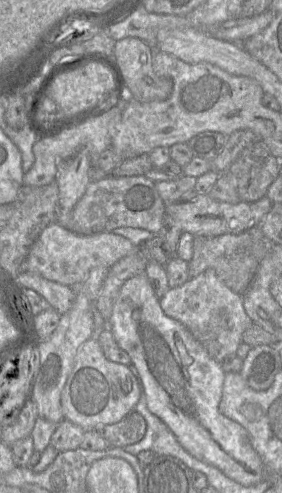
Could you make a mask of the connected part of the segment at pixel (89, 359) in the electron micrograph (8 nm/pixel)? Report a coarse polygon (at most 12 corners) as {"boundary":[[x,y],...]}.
{"boundary":[[98,339],[78,349],[61,393],[65,420],[94,430],[140,398],[128,366]]}

